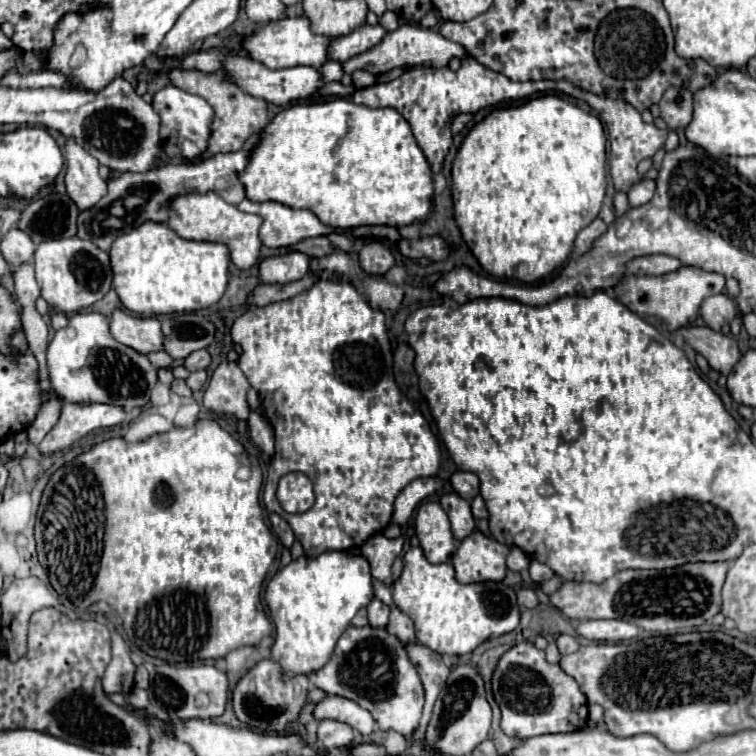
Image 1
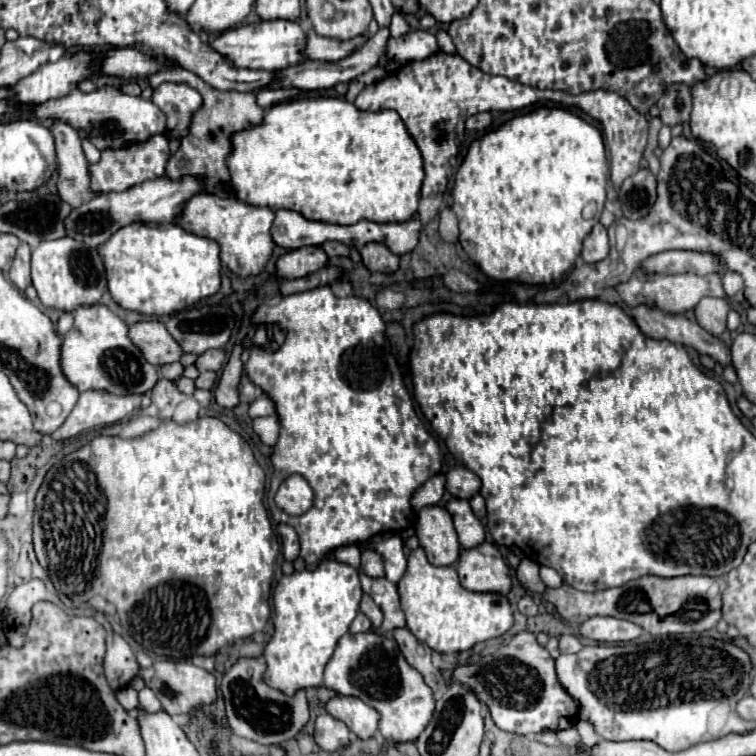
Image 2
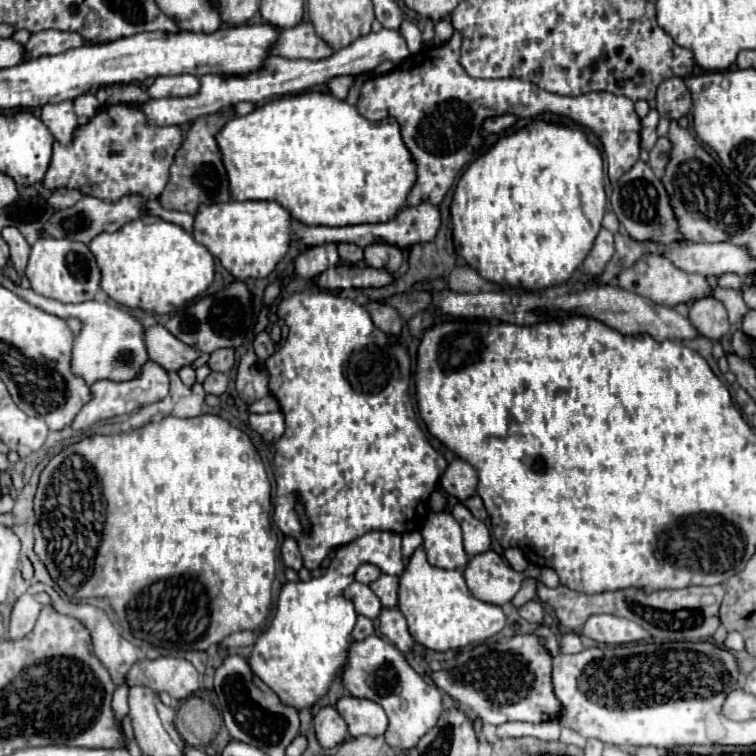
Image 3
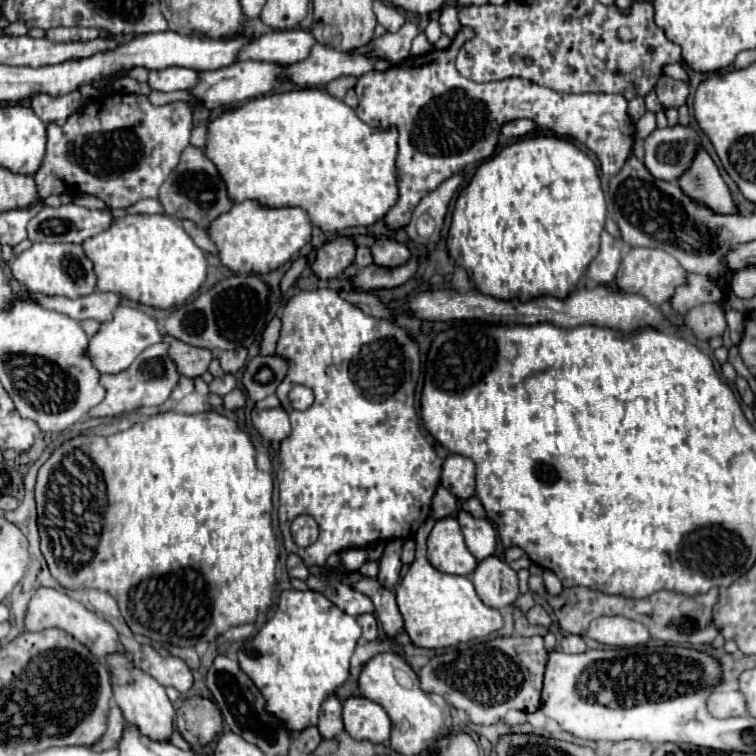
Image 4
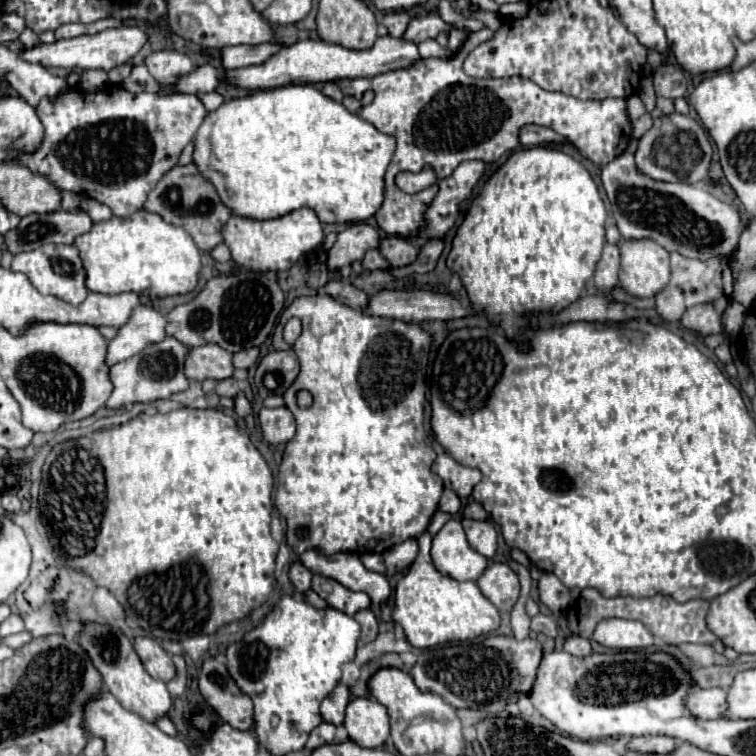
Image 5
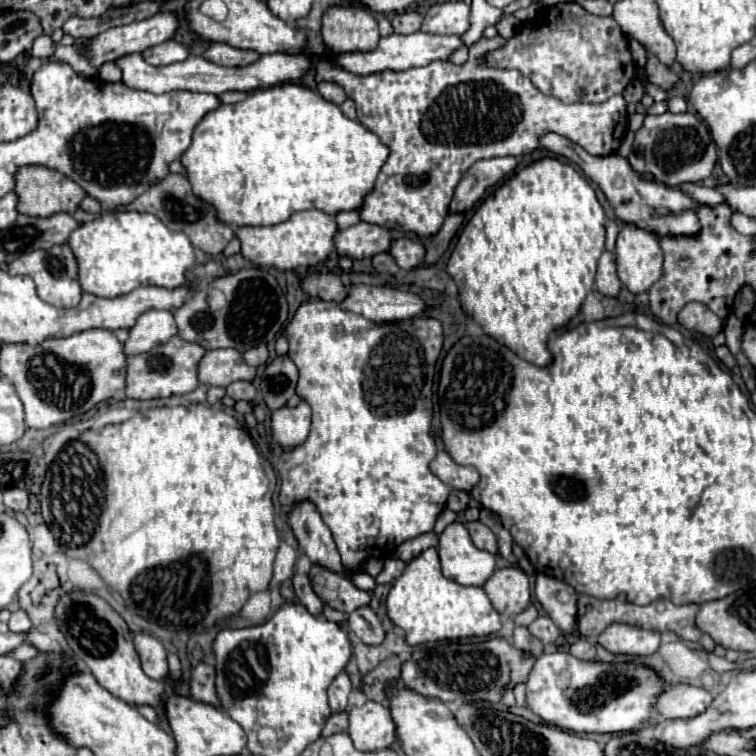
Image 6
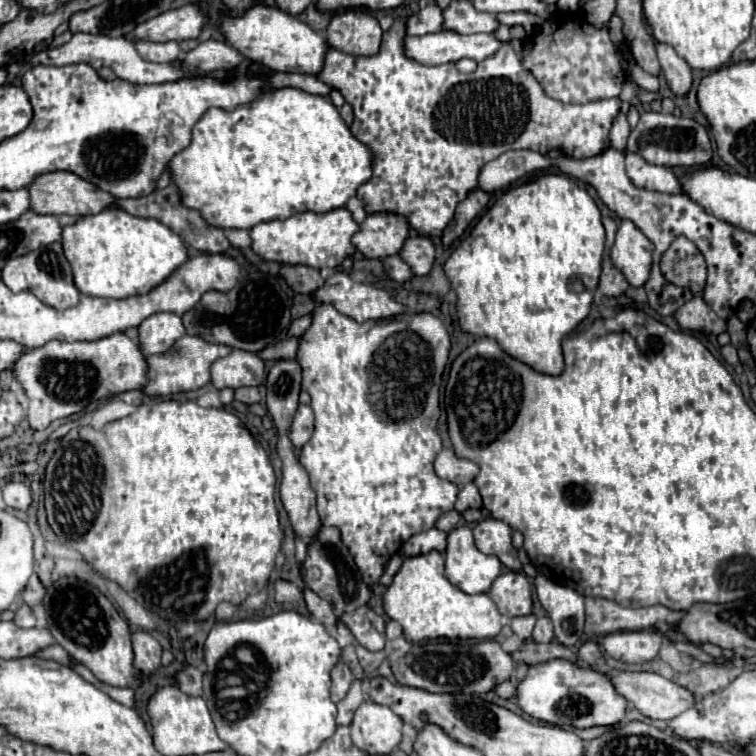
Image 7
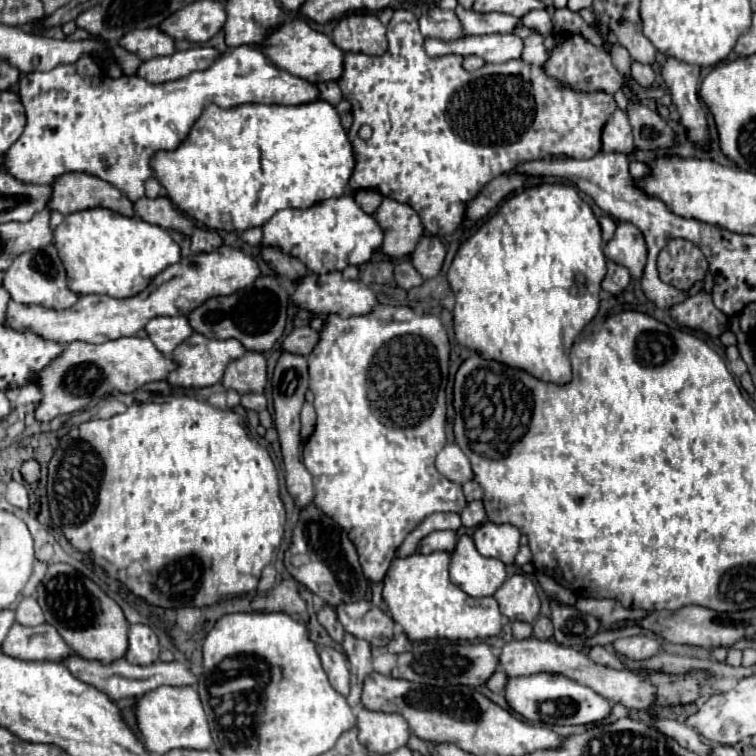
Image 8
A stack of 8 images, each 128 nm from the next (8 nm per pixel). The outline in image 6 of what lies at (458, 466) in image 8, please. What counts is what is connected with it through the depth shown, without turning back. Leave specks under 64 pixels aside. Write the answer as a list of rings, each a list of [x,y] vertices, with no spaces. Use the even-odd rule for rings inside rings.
[[[440,452],[432,462],[430,462],[430,470],[442,480],[446,482],[450,488],[454,490],[462,490],[462,492],[470,492],[478,480],[480,474],[474,468],[466,468],[466,466],[458,466],[452,462],[452,458],[446,452]]]

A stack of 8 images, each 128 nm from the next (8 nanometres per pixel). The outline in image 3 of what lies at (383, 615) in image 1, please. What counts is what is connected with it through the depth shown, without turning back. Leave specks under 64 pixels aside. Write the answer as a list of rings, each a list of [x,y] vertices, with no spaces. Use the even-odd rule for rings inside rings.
[[[352,582],[352,584],[346,588],[344,596],[354,602],[354,608],[356,608],[358,614],[362,614],[362,616],[366,616],[366,618],[372,618],[372,620],[376,620],[376,618],[380,616],[382,604],[378,602],[376,594],[374,594],[366,584]]]

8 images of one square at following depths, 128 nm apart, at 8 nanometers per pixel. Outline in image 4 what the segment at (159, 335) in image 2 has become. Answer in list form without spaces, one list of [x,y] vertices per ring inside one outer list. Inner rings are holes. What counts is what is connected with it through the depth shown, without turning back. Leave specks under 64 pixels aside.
[[[168,334],[162,336],[162,342],[168,344],[168,356],[174,360],[180,374],[194,378],[208,370],[208,364],[212,360],[210,350],[202,350],[186,342],[178,342],[176,338],[170,338]]]

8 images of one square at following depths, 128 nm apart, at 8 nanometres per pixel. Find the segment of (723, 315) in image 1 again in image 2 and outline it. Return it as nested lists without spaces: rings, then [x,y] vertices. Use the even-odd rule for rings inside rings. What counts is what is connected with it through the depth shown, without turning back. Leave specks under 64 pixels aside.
[[[702,298],[696,306],[698,324],[714,336],[720,336],[726,330],[726,314],[730,306],[726,298]]]

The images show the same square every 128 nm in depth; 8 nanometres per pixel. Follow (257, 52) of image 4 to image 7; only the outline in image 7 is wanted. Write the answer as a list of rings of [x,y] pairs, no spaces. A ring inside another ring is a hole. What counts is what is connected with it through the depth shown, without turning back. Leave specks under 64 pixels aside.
[[[208,40],[198,44],[192,52],[186,54],[184,60],[178,62],[186,62],[186,66],[198,66],[200,70],[230,70],[236,68],[244,62],[246,58],[234,50],[232,46],[228,46],[226,42],[218,42],[218,40]]]

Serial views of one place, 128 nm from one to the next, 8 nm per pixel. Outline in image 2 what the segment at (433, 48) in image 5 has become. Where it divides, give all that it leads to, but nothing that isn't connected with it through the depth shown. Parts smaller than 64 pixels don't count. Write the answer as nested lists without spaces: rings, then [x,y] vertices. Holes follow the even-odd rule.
[[[394,12],[394,14],[392,14],[392,20],[390,20],[388,30],[390,30],[390,34],[392,34],[394,38],[398,38],[398,36],[402,36],[402,34],[410,32],[410,26],[406,24],[406,20],[404,20],[404,16],[402,16],[402,14]]]

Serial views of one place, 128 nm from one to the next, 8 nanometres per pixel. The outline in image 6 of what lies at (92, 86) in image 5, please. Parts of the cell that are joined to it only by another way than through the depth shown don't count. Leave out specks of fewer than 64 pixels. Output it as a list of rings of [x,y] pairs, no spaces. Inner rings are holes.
[[[54,30],[52,32],[52,42],[54,42],[54,58],[58,60],[58,62],[66,62],[66,64],[70,64],[80,76],[84,76],[84,78],[98,78],[98,70],[94,68],[94,66],[90,66],[80,54],[78,54],[78,50],[74,48],[74,46],[62,46],[60,44],[60,38],[64,36],[64,32],[62,30]]]

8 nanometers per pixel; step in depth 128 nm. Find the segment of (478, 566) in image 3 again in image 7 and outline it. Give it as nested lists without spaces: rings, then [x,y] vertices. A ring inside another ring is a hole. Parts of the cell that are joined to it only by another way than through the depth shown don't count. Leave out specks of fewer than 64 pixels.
[[[522,572],[500,574],[492,582],[488,596],[494,600],[500,614],[504,616],[514,618],[532,612],[532,590],[528,578]]]

